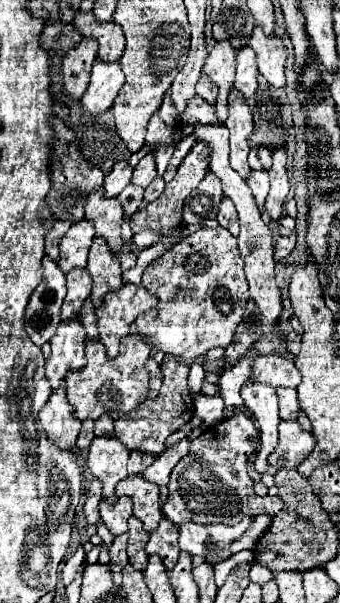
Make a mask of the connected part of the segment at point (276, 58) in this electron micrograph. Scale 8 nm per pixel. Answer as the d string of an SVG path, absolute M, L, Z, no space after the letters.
M259 27L253 29L253 35L249 39L249 45L251 49L257 53L257 67L259 67L259 73L269 81L271 87L279 89L285 85L285 59L287 59L287 53L285 53L285 47L281 43L279 37L265 37L263 31Z

